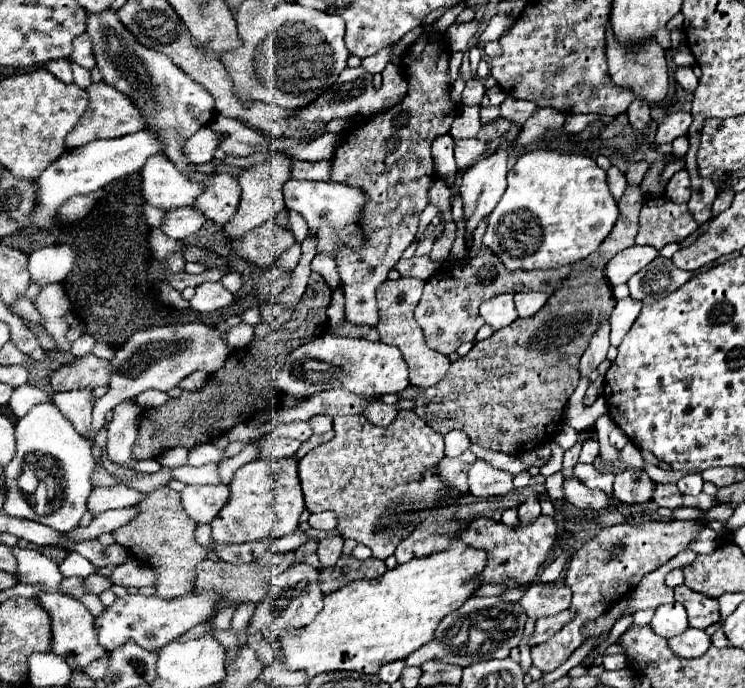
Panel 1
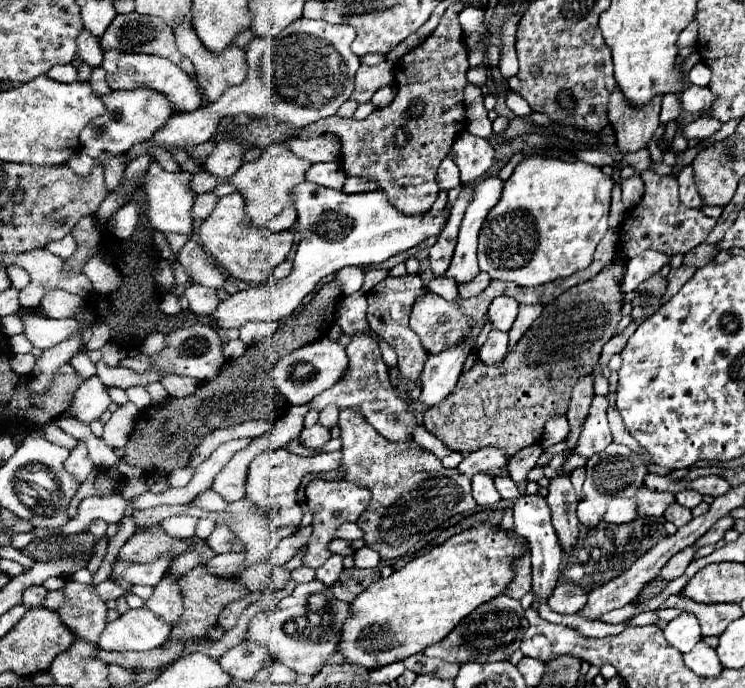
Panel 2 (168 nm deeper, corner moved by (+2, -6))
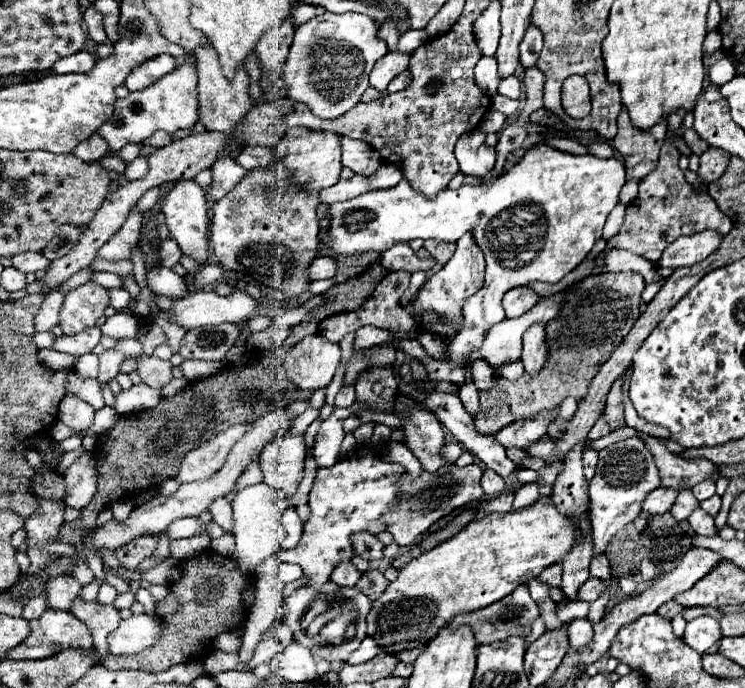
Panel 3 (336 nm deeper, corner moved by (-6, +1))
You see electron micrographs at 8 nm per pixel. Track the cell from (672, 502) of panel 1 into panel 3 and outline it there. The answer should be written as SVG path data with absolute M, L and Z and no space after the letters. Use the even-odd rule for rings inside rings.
M695 509L691 515L689 515L689 525L695 529L697 535L707 535L707 537L715 537L719 531L715 527L715 521L709 513L705 513L703 509Z

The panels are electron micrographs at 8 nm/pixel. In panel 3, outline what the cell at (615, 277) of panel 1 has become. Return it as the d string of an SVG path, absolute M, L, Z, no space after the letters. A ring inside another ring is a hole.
M701 231L689 237L679 237L675 243L671 243L663 257L659 259L659 267L687 267L693 265L705 257L709 257L709 253L713 253L713 249L717 249L717 245L721 245L723 235L717 231Z

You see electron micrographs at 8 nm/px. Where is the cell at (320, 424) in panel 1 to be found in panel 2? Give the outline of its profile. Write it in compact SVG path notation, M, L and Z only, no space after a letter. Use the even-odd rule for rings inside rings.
M327 406L319 412L319 424L325 428L333 428L337 424L337 416L339 416L339 408L337 406Z

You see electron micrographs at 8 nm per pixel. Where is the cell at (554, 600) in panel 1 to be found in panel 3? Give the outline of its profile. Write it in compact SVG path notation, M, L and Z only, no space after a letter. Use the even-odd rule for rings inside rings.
M593 577L587 579L585 585L579 589L579 601L587 601L587 603L595 601L605 591L605 587L607 583L603 579L593 579Z

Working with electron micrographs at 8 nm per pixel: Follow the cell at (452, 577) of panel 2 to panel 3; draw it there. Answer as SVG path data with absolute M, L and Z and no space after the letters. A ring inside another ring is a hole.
M539 499L523 509L491 513L479 521L471 521L453 539L443 541L435 549L419 555L399 571L399 577L387 587L387 591L373 601L373 609L367 617L367 635L373 637L385 651L405 651L425 645L457 613L483 609L509 595L517 585L537 577L545 567L559 563L561 557L573 549L573 541L577 541L577 529L573 529L573 521L569 521L569 517L561 517L549 499Z

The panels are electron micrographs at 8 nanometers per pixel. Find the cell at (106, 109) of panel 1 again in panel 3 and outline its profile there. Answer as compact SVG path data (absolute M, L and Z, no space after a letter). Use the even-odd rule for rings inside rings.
M185 63L147 89L129 93L125 99L117 99L111 119L97 133L101 133L101 137L109 143L111 151L119 151L127 143L141 143L159 129L175 133L177 129L193 127L199 119L197 109L197 65Z

